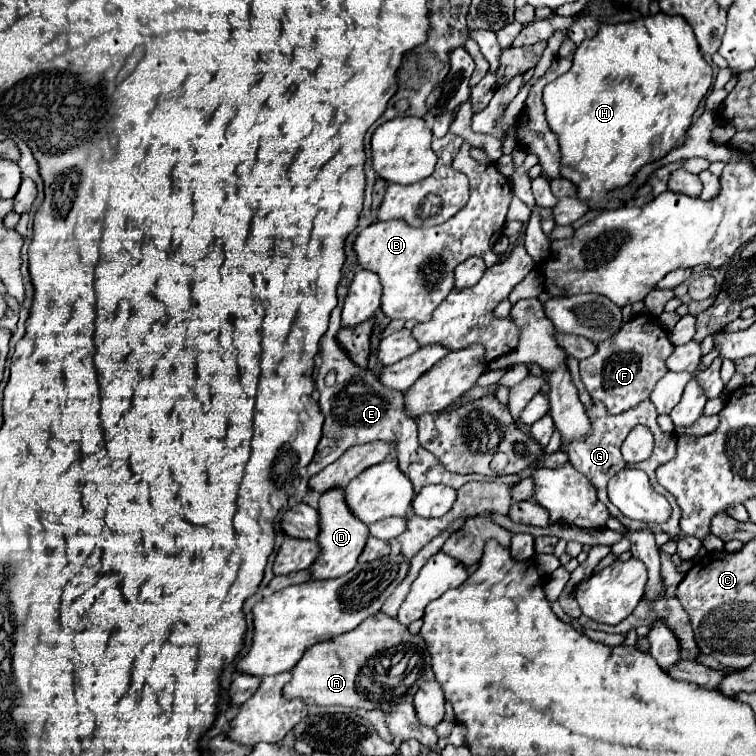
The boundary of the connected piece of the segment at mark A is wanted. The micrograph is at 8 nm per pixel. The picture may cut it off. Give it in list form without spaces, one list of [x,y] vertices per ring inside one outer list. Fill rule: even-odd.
[[[377,612],[355,630],[309,648],[297,662],[297,668],[293,668],[291,680],[283,688],[283,696],[287,700],[301,698],[305,704],[317,706],[339,704],[365,710],[391,710],[395,706],[391,694],[405,676],[411,656],[409,650],[427,656],[427,646],[421,636],[409,634],[403,624]]]

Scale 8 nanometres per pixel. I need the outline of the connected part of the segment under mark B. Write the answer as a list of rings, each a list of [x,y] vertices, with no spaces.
[[[463,142],[453,162],[453,168],[461,170],[471,184],[471,198],[461,212],[457,212],[445,224],[433,228],[409,228],[403,220],[375,222],[361,230],[361,234],[353,242],[359,266],[363,270],[375,272],[381,280],[381,310],[391,320],[401,318],[429,322],[433,310],[447,298],[447,294],[455,286],[453,272],[457,264],[461,264],[469,256],[481,256],[487,268],[499,262],[499,254],[493,252],[493,244],[497,242],[505,224],[505,214],[511,204],[513,192],[509,180],[497,170],[497,166],[477,164],[477,160],[469,156],[469,148],[471,146]]]

